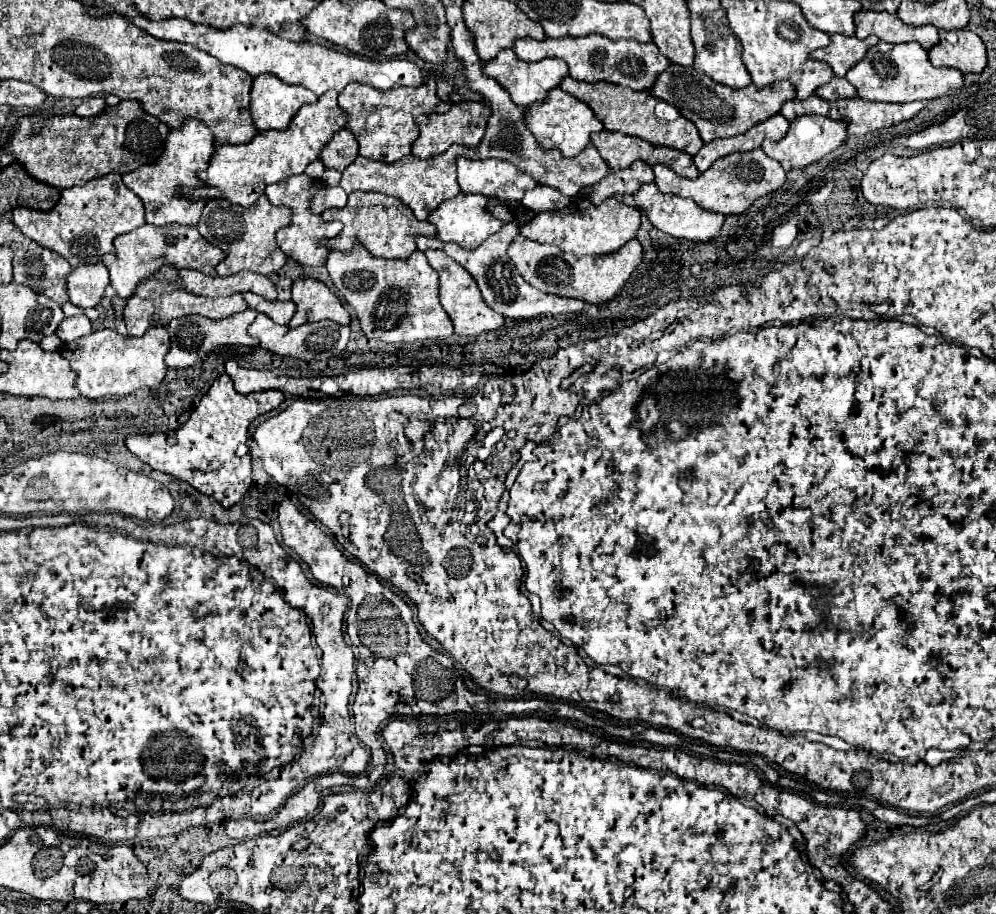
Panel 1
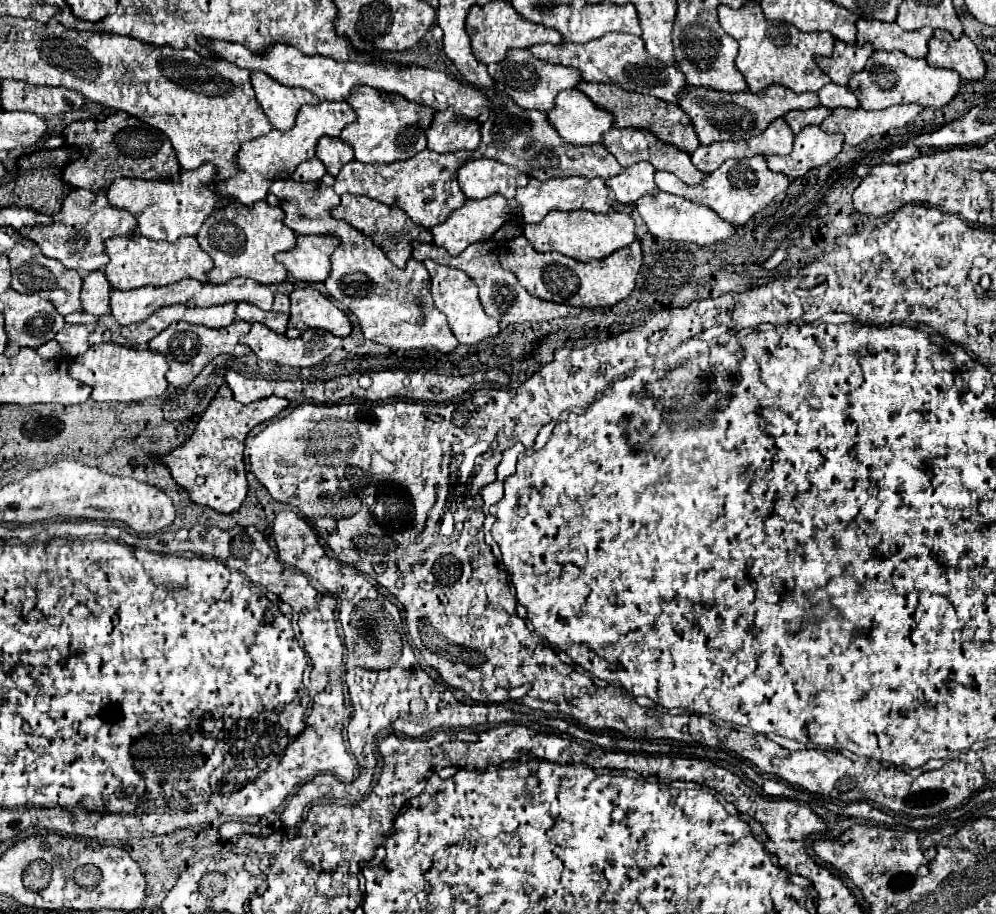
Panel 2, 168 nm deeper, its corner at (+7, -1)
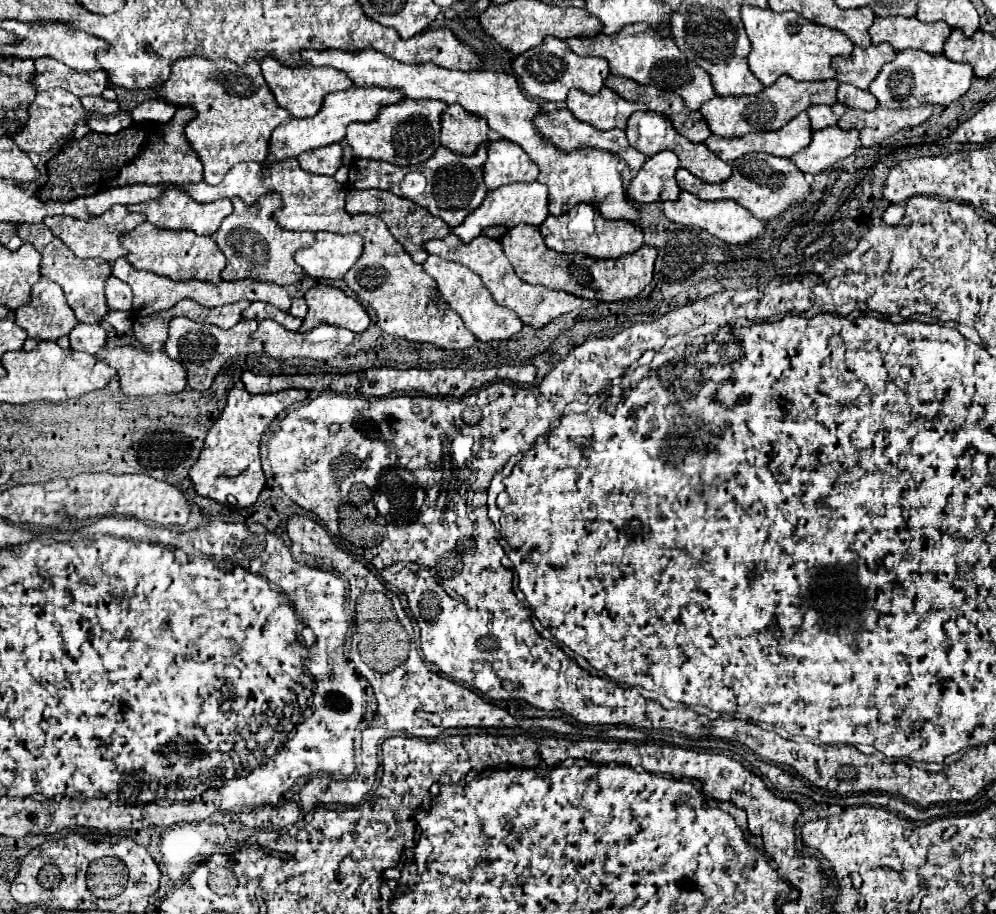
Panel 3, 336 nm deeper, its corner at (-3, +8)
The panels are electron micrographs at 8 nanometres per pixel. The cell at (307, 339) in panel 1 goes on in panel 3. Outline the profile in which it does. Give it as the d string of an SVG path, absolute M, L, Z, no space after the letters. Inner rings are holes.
M264 320L258 324L258 328L251 334L252 338L262 340L264 342L264 352L270 356L270 358L276 358L276 360L286 360L286 358L312 358L312 360L328 360L332 356L336 356L338 352L342 352L352 340L354 340L354 334L350 334L348 330L344 328L332 328L332 326L322 326L322 328L316 328L312 332L306 332L306 334L300 334L300 332L288 332L284 326L276 324L276 322L270 322L270 320Z

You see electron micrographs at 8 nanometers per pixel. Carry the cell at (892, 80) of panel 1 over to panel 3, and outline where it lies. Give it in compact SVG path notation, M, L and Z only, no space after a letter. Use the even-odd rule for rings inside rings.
M898 52L896 60L888 62L880 76L870 84L870 92L882 108L912 108L920 104L950 104L964 96L972 84L974 72L970 64L956 64L946 56L926 56L926 52Z

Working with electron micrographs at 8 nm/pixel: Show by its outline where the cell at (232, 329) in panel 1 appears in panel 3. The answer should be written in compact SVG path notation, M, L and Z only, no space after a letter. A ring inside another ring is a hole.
M176 318L170 324L170 336L168 336L168 342L164 344L164 350L168 352L168 356L172 356L174 360L178 360L180 364L184 364L188 368L190 388L202 392L202 390L208 390L212 386L220 368L230 358L248 356L248 354L262 350L260 340L254 340L250 336L256 328L258 328L258 324L254 320L240 320L240 324L236 324L228 330L222 330L222 328L216 328L212 324L200 324L200 322L194 322L194 320Z

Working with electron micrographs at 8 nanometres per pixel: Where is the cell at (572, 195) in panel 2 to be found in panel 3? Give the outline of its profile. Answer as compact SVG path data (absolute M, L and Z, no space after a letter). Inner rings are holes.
M302 52L302 58L310 66L332 66L350 76L356 86L382 86L382 88L400 88L408 98L432 98L446 104L460 104L464 110L482 116L488 126L498 132L502 138L516 142L522 150L536 162L540 168L538 182L548 186L548 206L552 216L560 216L572 210L576 204L592 204L608 220L626 220L640 224L640 212L632 206L628 194L624 192L622 174L618 172L620 158L612 152L582 146L576 152L564 152L548 142L534 126L534 118L542 114L542 106L536 100L530 100L522 94L518 78L506 72L476 70L444 70L436 64L404 64L382 52Z

